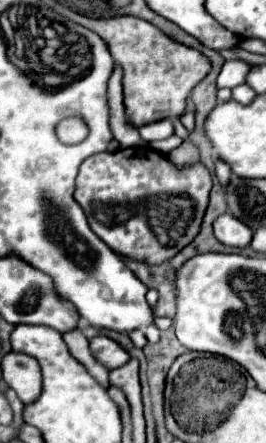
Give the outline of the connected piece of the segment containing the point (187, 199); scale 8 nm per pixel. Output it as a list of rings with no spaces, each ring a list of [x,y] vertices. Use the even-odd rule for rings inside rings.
[[[132,147],[88,157],[80,165],[74,199],[84,209],[90,229],[110,249],[146,265],[160,265],[200,233],[210,189],[212,177],[202,163],[178,169],[150,147]]]

